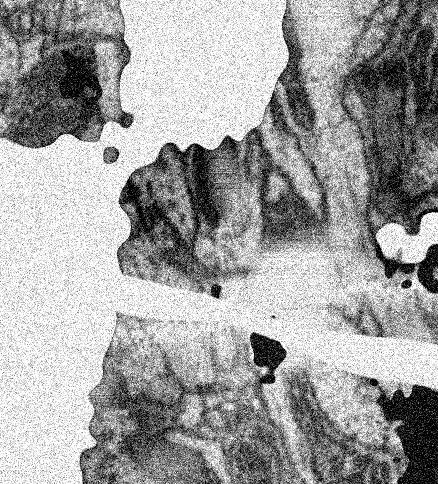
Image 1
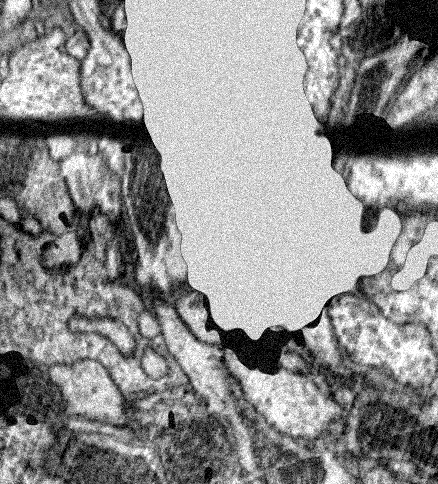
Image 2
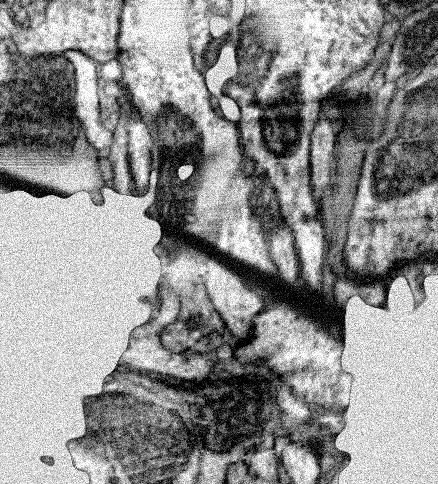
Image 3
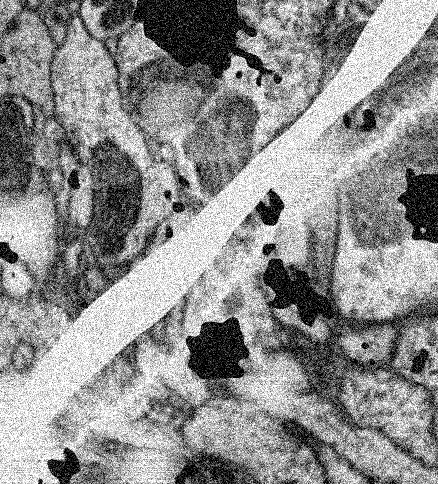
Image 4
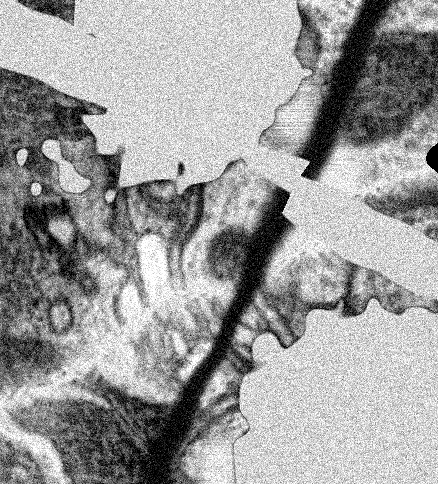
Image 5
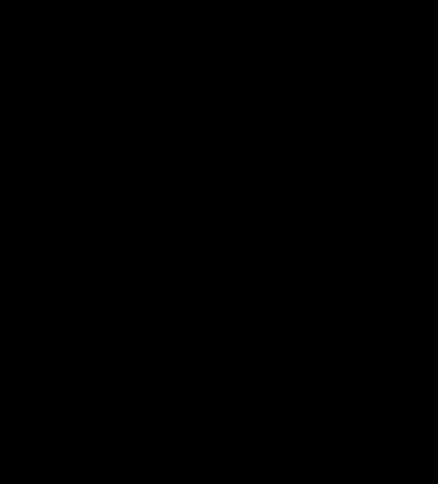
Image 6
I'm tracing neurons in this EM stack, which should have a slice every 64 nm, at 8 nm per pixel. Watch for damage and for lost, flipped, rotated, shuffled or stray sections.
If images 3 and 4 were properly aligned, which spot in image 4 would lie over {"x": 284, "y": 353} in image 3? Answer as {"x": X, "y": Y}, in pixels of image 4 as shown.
{"x": 247, "y": 449}

